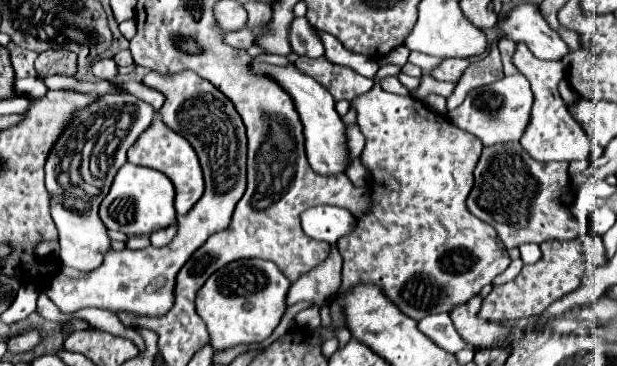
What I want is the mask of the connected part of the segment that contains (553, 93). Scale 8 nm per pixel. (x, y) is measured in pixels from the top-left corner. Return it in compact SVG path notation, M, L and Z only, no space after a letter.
M518 44L516 52L512 56L514 66L530 80L532 92L534 92L534 106L532 106L532 116L530 124L520 138L520 146L526 150L528 156L532 156L538 162L550 162L550 160L586 160L590 156L590 138L582 130L582 126L570 116L562 96L558 94L558 82L564 78L562 64L556 64L552 60L538 60L526 44Z

